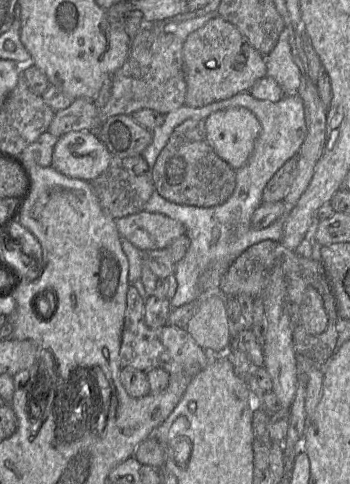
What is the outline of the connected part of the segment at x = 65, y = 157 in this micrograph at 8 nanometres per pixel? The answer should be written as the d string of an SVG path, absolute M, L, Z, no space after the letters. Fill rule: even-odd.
M71 131L54 146L51 167L75 179L90 182L101 175L114 158L95 132Z

